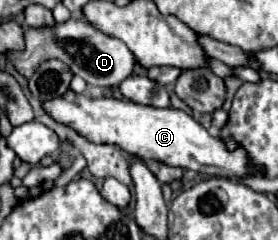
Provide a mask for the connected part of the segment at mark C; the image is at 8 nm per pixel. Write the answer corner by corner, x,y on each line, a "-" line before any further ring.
67,90
63,96
57,96
53,100
41,102
43,110
59,124
65,124
73,128
79,136
91,140
93,144
115,144
117,148
139,156
141,160
159,160
167,166
179,166
183,170
195,170
201,174
209,176
223,176
223,178
239,178
239,176
251,176
251,174
261,174
259,168
249,164
247,152
239,146
235,152
229,152
223,144
223,140
213,138
195,118
189,114
175,110
175,108
153,108
153,106
143,106
135,104
129,100
117,100
117,98
87,98
83,94
75,94
73,90

